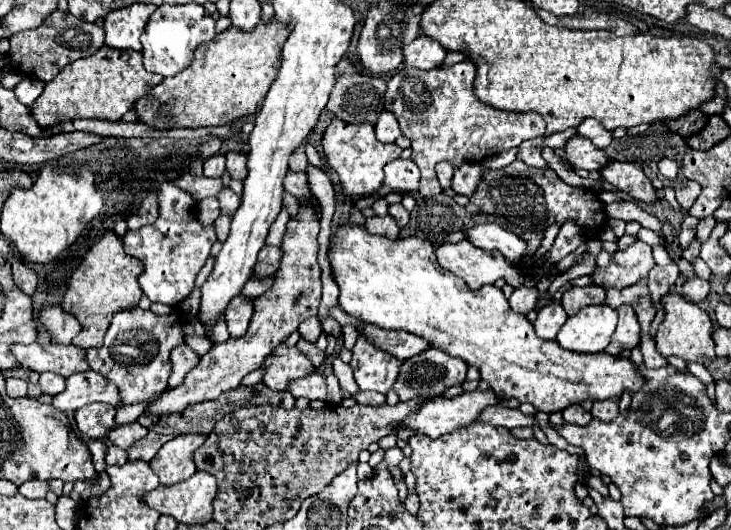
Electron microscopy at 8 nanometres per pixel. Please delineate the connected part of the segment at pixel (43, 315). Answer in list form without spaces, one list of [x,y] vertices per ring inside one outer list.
[[[45,306],[39,312],[39,322],[53,334],[59,344],[71,344],[75,334],[81,330],[77,318],[65,312],[61,306]]]

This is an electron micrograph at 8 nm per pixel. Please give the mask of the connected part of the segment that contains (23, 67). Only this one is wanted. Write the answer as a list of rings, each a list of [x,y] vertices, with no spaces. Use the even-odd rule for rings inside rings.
[[[55,10],[39,30],[33,30],[33,32],[27,30],[23,34],[15,34],[15,38],[9,40],[11,42],[9,64],[13,70],[21,74],[35,76],[43,82],[49,82],[67,64],[95,54],[103,46],[103,38],[105,38],[105,32],[97,24],[83,22],[81,18],[75,18],[73,14],[63,10]]]

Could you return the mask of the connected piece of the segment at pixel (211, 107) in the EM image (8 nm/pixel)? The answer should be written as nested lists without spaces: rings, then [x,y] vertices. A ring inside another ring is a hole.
[[[261,20],[251,32],[237,30],[235,26],[217,34],[211,42],[199,46],[195,62],[177,76],[165,78],[147,96],[135,104],[141,122],[167,130],[167,128],[201,128],[223,126],[235,118],[255,114],[279,72],[279,50],[291,32],[291,22]]]

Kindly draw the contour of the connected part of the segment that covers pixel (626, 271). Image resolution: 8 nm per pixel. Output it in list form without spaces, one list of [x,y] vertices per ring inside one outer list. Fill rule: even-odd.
[[[635,242],[623,252],[617,250],[607,268],[595,268],[591,280],[601,288],[627,288],[639,278],[645,278],[653,266],[655,260],[651,256],[651,246]]]

